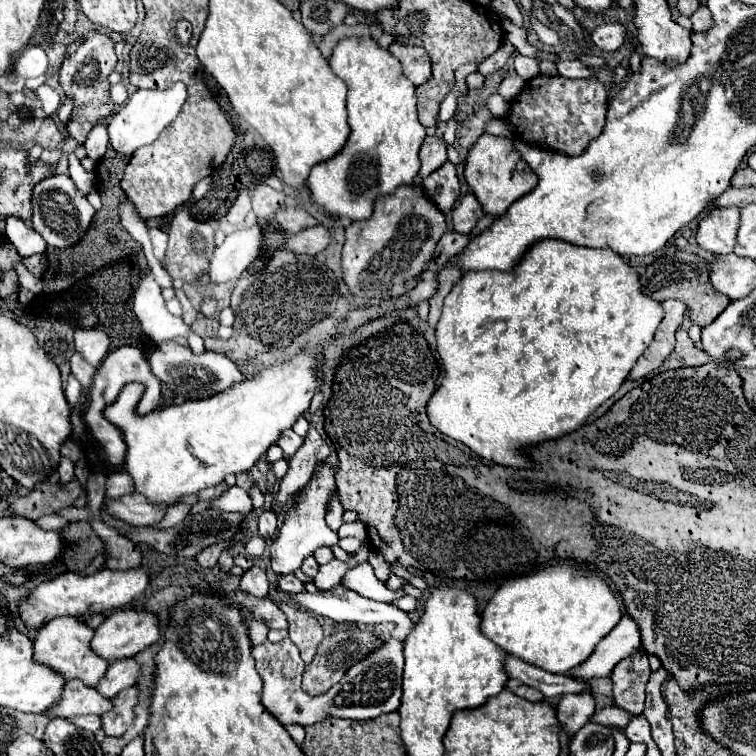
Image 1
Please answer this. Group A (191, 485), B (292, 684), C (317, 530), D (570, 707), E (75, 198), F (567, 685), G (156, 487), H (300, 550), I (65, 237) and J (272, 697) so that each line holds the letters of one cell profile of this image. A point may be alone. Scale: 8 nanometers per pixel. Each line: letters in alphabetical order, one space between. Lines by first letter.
A G
B J
C H
D
E I
F

